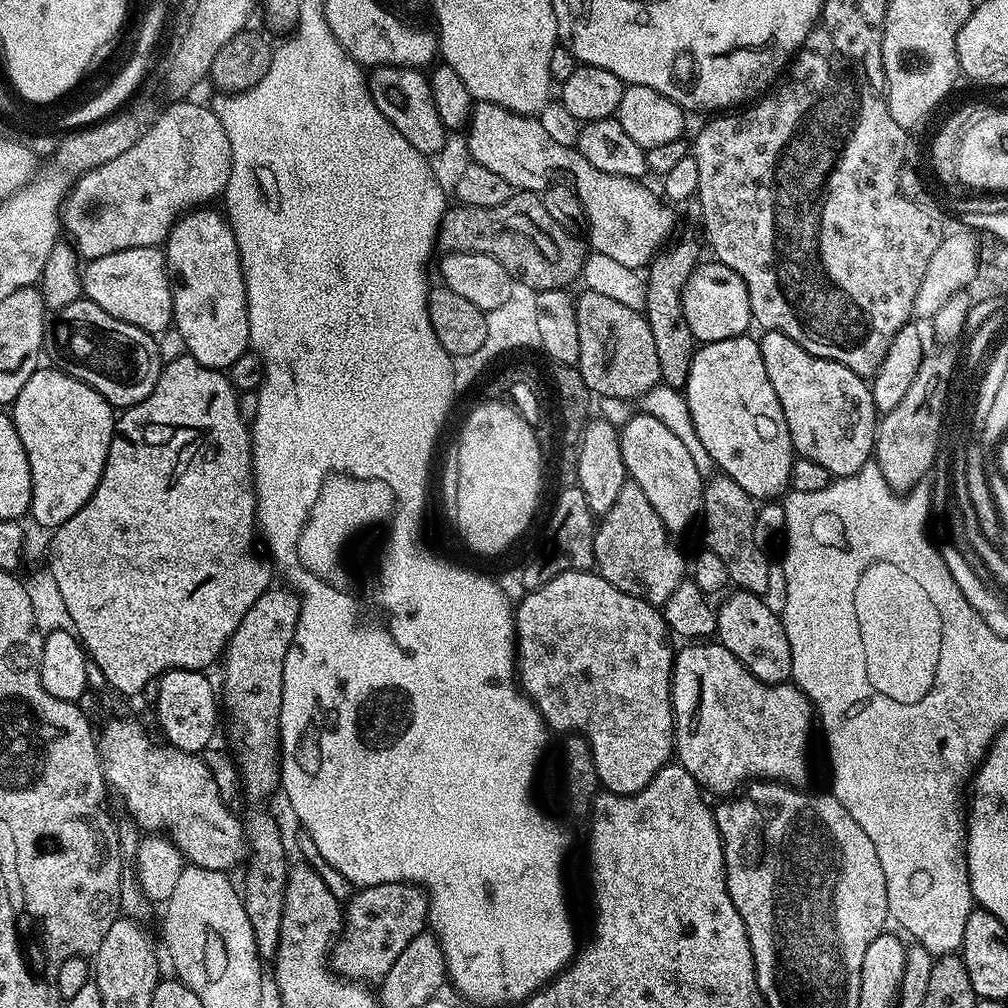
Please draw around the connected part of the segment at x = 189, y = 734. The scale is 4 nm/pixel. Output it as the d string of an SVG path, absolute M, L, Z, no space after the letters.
M172 668L159 677L156 688L156 720L164 731L163 739L171 747L193 754L203 753L203 748L216 736L216 708L218 712L218 692L212 689L212 684L207 680L204 672L195 672L185 668Z

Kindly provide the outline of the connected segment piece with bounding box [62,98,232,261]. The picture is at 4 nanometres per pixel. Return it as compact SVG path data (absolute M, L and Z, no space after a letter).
M185 98L169 103L169 108L151 121L138 142L124 154L75 178L63 203L62 228L72 235L71 243L85 261L102 258L118 250L160 248L184 213L207 205L223 193L232 169L230 138L211 107L194 101Z

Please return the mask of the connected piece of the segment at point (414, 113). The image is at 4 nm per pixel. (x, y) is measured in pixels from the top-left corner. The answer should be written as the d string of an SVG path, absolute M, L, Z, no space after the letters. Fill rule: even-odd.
M380 66L371 69L368 76L368 89L374 98L374 106L382 110L386 122L414 146L424 156L435 157L435 152L444 148L446 129L442 118L438 118L438 109L434 106L434 94L430 94L428 77L419 68L403 68L402 66Z

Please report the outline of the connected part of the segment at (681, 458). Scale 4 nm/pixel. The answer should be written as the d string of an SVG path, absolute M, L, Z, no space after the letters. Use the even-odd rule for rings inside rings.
M643 414L629 415L619 434L622 462L631 483L642 486L642 494L650 498L650 506L654 506L669 533L684 532L692 523L697 523L706 480L698 466L694 466L694 458L690 458L690 450L686 450L682 438L676 437L667 426L662 426L658 418Z

